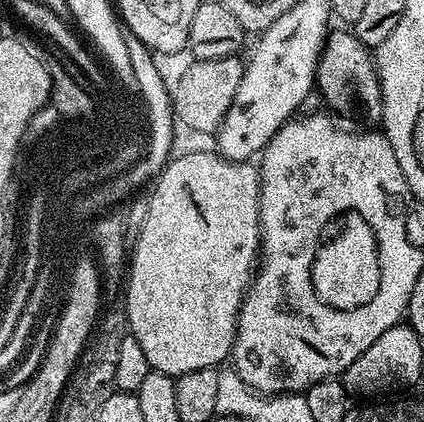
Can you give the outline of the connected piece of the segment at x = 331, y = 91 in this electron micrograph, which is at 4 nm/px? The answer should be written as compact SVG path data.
M351 32L330 33L317 61L315 86L325 97L328 109L337 114L366 114L373 120L381 116L381 85L377 79L377 67L371 57L370 47L363 45Z

